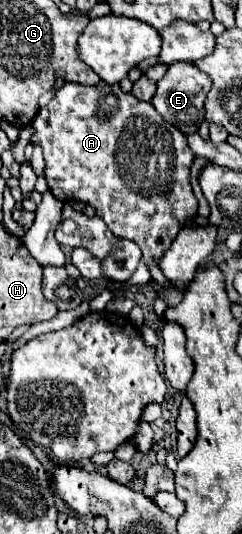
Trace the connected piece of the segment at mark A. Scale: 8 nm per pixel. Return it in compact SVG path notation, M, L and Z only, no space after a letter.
M66 82L58 92L56 96L48 102L48 106L40 108L40 112L36 114L34 122L34 136L32 140L38 140L38 144L42 146L44 150L44 160L46 160L46 168L44 168L44 174L46 174L46 182L48 182L48 188L50 192L62 200L62 202L82 202L82 204L88 204L96 210L96 214L106 222L106 226L118 236L118 238L128 238L132 242L136 242L142 250L142 256L146 260L146 266L150 266L152 262L160 264L166 248L170 248L170 244L174 242L174 238L178 236L178 232L186 226L186 222L196 214L198 210L198 200L194 198L194 192L192 192L192 186L190 186L190 166L194 162L194 154L190 152L190 146L186 144L186 136L182 132L178 132L178 128L174 128L172 124L166 124L166 120L162 120L162 116L158 116L156 108L152 108L150 102L138 102L132 94L126 94L120 90L118 84L96 84L96 86L82 86L82 84L74 84L74 82Z

